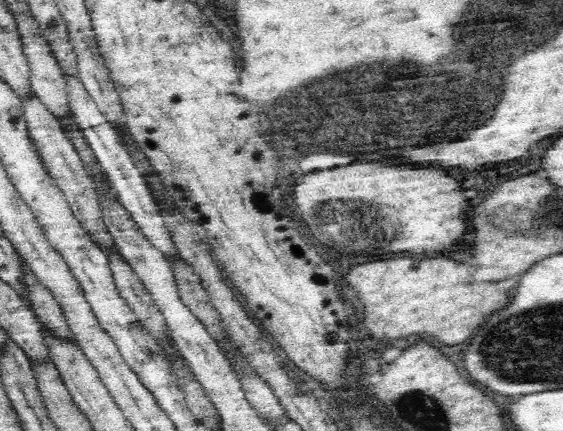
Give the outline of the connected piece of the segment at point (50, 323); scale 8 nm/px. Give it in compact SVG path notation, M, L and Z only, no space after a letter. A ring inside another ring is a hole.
M28 268L25 270L25 278L27 278L27 284L31 288L31 304L33 304L35 314L39 316L39 320L53 334L57 334L57 336L63 338L67 336L67 338L74 339L69 332L67 323L65 323L65 317L63 317L61 309L57 306L53 297L51 297L51 293L36 281L32 271Z

